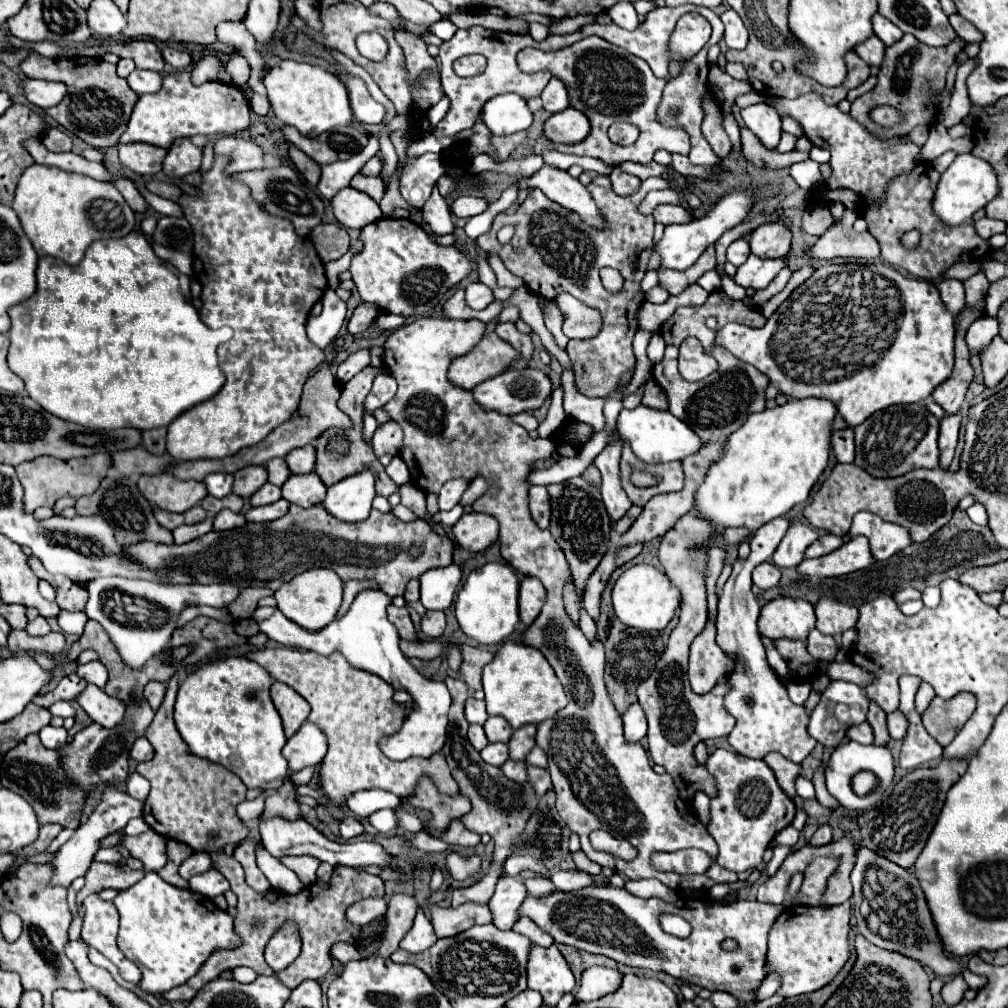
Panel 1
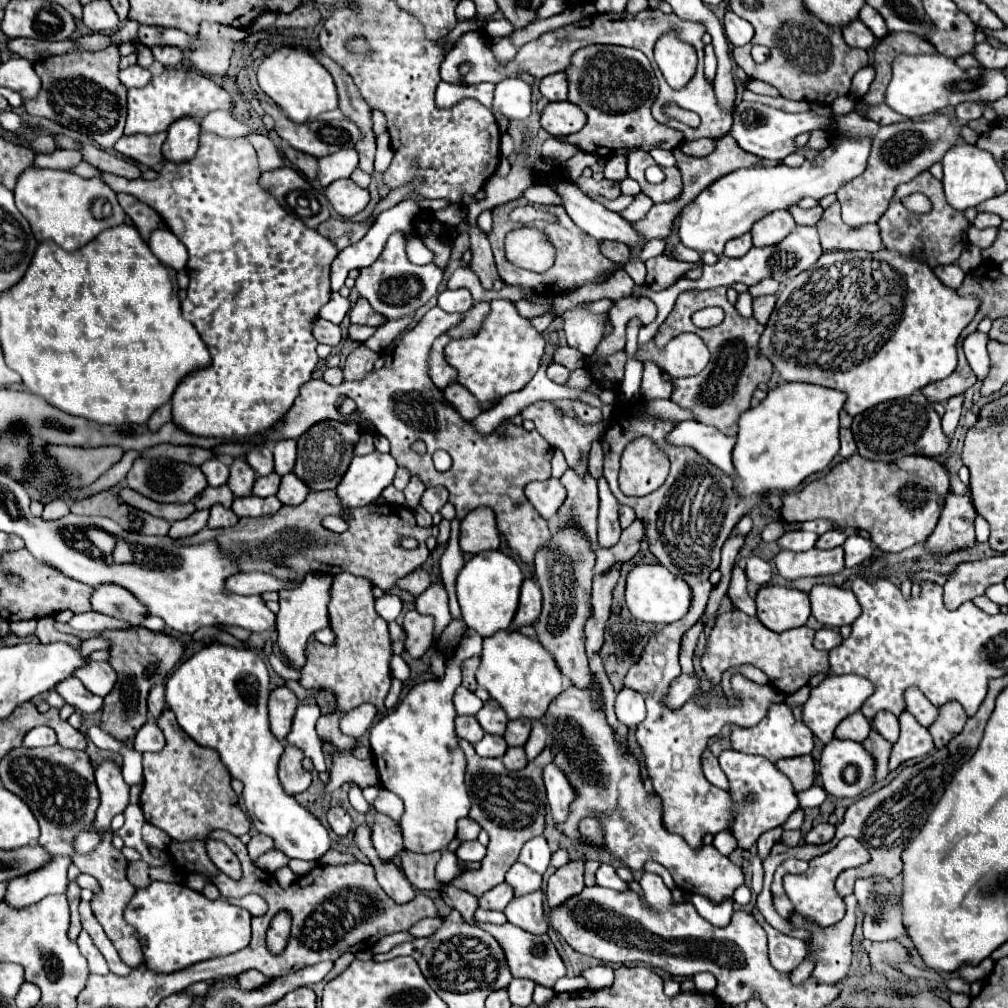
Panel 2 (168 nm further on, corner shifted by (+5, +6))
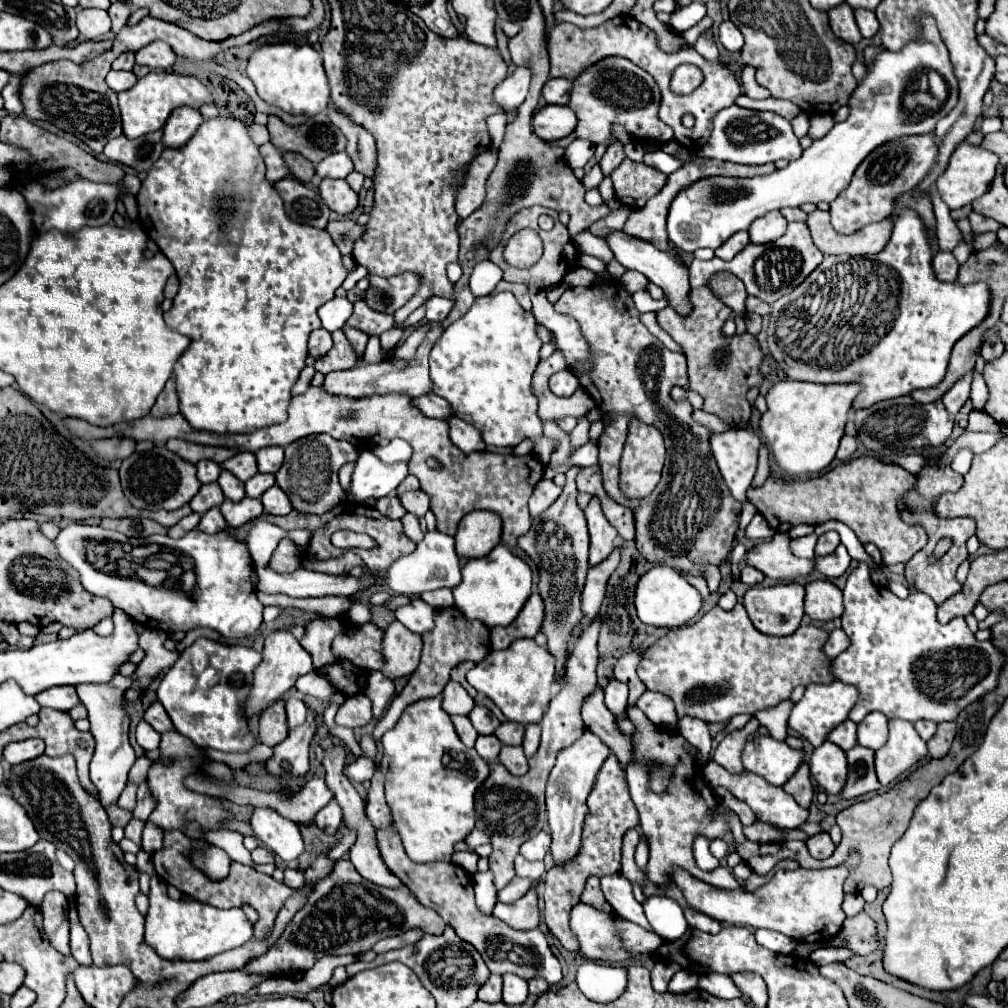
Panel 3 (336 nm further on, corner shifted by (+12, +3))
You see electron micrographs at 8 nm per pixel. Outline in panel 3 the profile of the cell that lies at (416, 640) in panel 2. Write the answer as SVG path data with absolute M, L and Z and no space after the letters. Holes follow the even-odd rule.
M400 621L390 623L382 639L384 677L398 679L410 675L418 667L420 651L422 651L422 637L418 633L412 633L404 625L400 625Z

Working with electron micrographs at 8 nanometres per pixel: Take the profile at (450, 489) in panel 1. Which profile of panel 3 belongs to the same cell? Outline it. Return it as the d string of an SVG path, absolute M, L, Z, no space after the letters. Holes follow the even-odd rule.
M408 491L408 493L400 493L398 495L400 503L404 505L406 511L418 515L418 517L424 517L424 513L430 509L430 501L428 501L428 495L424 491Z

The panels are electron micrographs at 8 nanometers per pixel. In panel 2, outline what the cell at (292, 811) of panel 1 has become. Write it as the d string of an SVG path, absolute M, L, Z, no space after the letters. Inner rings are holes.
M285 746L285 752L279 760L279 780L289 796L307 790L307 786L311 784L311 774L303 770L301 760L303 760L301 750L297 750L295 746Z

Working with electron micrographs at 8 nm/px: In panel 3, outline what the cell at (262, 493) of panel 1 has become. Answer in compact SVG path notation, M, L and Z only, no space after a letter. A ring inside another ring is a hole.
M256 473L252 479L248 479L246 483L246 495L248 497L262 497L262 493L266 491L266 489L270 489L272 485L274 485L274 475L264 475L264 473Z

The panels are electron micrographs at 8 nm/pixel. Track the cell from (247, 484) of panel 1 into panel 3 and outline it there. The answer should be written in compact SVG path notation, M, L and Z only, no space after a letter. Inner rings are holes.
M222 471L220 477L218 477L218 485L222 487L224 495L226 495L228 499L232 499L232 501L242 501L242 499L246 497L246 493L244 493L244 483L242 483L238 477L234 477L232 473Z

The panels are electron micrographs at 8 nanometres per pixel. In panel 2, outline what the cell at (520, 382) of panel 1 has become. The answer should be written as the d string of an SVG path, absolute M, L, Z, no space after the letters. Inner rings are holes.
M459 382L449 384L449 386L443 390L443 394L445 394L447 402L451 402L465 420L477 418L477 416L481 414L481 410L483 410L483 408L479 406L477 398L475 398L465 386L461 386Z

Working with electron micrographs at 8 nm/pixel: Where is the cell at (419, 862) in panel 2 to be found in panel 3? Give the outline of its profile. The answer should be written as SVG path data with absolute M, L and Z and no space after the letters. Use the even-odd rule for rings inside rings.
M396 827L388 829L374 829L376 833L376 847L380 849L380 857L384 865L388 867L390 873L394 873L402 885L410 889L410 893L416 897L416 901L424 907L434 909L444 923L448 923L462 941L470 943L484 959L486 967L492 973L516 973L522 979L532 979L532 977L544 977L548 985L560 983L562 971L560 971L560 961L552 953L546 935L540 929L528 929L528 931L516 931L508 927L504 921L500 921L494 915L486 915L476 907L474 901L474 879L472 875L454 865L454 863L414 863L400 841L400 835Z

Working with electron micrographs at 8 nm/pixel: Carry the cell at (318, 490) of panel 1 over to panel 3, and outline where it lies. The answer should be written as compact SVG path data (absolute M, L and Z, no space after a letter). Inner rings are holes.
M278 485L270 487L262 495L262 505L264 505L264 511L268 515L288 515L292 511L292 503L288 501L286 493Z

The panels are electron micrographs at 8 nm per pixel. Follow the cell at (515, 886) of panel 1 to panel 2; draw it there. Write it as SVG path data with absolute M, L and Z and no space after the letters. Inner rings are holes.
M519 862L509 868L509 872L505 874L505 882L513 888L513 898L531 894L541 888L541 876L535 874L533 870L527 870L527 866Z

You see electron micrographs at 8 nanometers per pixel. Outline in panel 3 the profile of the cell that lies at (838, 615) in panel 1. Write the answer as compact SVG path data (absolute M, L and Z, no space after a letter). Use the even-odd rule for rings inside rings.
M830 581L806 583L806 615L816 621L832 621L842 615L842 591Z

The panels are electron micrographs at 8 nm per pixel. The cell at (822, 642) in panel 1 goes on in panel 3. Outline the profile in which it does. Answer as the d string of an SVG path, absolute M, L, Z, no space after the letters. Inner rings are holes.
M834 629L824 645L824 651L828 653L828 657L838 657L842 651L846 651L850 647L850 637L842 631L842 629Z

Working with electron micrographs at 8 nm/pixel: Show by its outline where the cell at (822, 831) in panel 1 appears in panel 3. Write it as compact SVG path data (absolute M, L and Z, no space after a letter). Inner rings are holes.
M818 833L818 835L810 837L806 841L806 845L808 845L810 855L816 857L816 859L828 859L832 855L832 851L834 851L834 843L832 843L828 833Z

